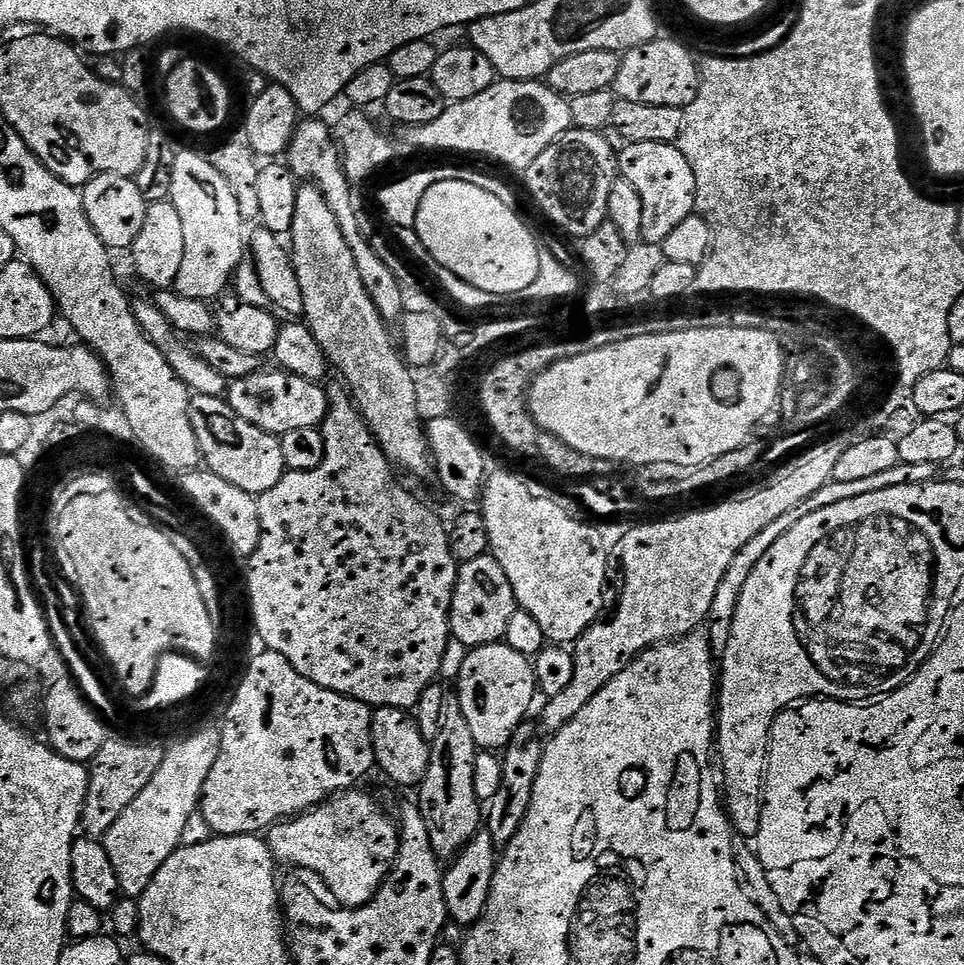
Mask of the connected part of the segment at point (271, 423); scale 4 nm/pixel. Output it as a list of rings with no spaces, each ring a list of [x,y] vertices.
[[[261,370],[254,374],[233,380],[228,387],[226,399],[228,405],[239,416],[246,418],[246,422],[254,422],[262,430],[266,430],[272,436],[285,436],[294,430],[306,430],[307,428],[320,428],[324,417],[328,415],[330,396],[324,392],[315,380],[298,378],[294,374],[283,370],[267,372]]]

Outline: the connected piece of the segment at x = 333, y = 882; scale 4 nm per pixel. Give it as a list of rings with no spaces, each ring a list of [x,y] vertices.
[[[349,790],[335,796],[303,816],[274,825],[266,833],[268,849],[281,865],[309,868],[314,875],[321,876],[332,891],[331,899],[345,908],[369,904],[388,879],[400,853],[397,821],[395,824],[380,809],[374,797],[360,791]]]

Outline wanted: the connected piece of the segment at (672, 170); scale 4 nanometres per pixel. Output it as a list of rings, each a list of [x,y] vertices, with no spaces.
[[[634,142],[623,147],[618,152],[618,172],[638,190],[638,198],[642,198],[643,243],[663,245],[674,226],[686,222],[686,218],[696,212],[694,170],[690,170],[690,162],[686,162],[676,144]]]

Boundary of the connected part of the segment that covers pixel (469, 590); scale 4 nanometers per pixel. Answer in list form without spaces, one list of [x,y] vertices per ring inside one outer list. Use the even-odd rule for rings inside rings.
[[[489,554],[476,558],[474,562],[460,564],[456,574],[456,590],[452,599],[450,626],[451,639],[465,644],[465,649],[481,648],[487,644],[498,644],[503,641],[510,620],[518,611],[514,598],[514,586],[506,578],[506,570]]]

